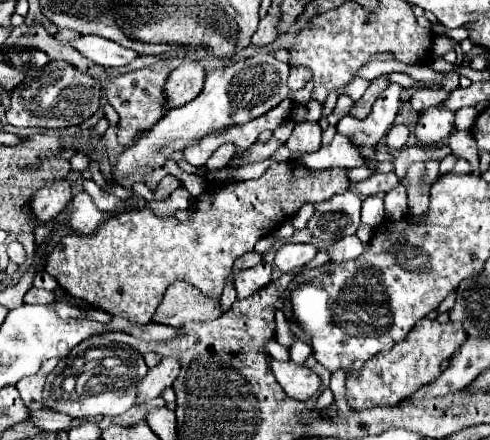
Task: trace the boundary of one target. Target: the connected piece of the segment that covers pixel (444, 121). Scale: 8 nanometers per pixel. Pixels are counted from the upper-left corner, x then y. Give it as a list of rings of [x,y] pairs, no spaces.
[[[439,103],[419,115],[415,135],[423,145],[435,145],[445,137],[449,137],[453,129],[455,129],[455,111],[445,109],[445,103]]]

